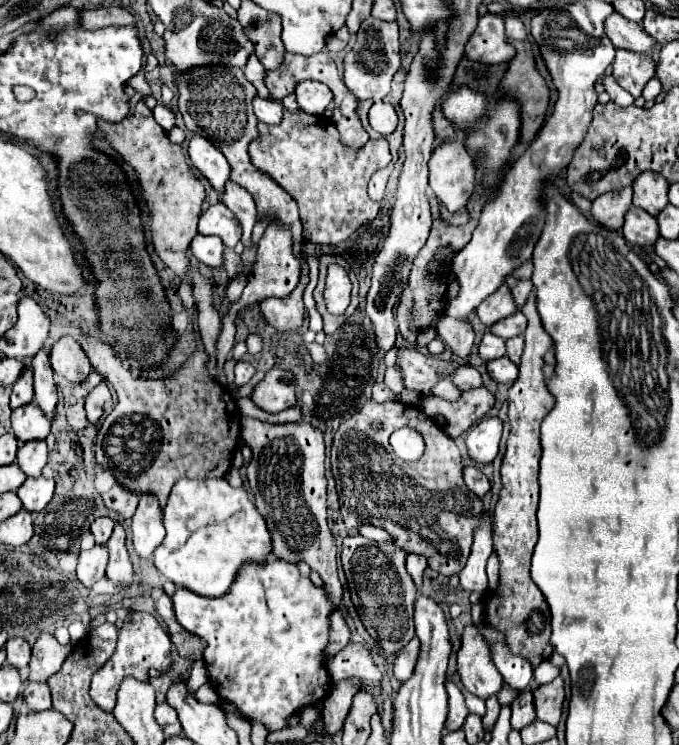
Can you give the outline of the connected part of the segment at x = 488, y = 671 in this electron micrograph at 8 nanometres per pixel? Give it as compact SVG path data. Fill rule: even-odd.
M468 626L462 634L462 646L458 650L458 674L462 684L474 696L486 700L502 690L502 676L496 670L486 640L476 626Z

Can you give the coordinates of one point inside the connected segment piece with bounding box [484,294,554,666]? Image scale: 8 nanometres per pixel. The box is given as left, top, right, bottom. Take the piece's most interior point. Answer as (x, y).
(518, 608)

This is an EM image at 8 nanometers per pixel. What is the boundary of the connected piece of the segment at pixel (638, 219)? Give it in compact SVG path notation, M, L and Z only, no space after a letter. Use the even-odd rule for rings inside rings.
M632 206L626 212L626 222L624 222L622 234L630 246L638 246L638 248L654 246L656 240L660 238L656 218L638 206Z

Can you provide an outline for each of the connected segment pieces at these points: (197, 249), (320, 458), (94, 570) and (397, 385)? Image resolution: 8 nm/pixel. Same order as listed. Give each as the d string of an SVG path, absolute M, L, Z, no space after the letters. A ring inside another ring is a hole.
M196 234L190 244L192 254L210 268L220 268L224 264L224 244L218 236Z
M256 418L242 420L242 438L252 448L252 460L246 466L250 490L258 512L266 518L270 532L274 534L274 556L286 562L306 562L324 578L326 590L332 594L336 610L342 598L342 584L338 580L336 566L336 542L326 524L326 478L324 478L324 436L318 428L296 422L296 424L268 424Z
M94 546L92 550L82 550L78 556L78 568L76 568L76 578L86 586L92 588L98 580L104 578L106 570L106 548L104 546Z
M392 366L386 370L386 378L384 378L386 386L394 392L394 394L400 394L404 390L404 384L402 384L402 372L398 366Z

